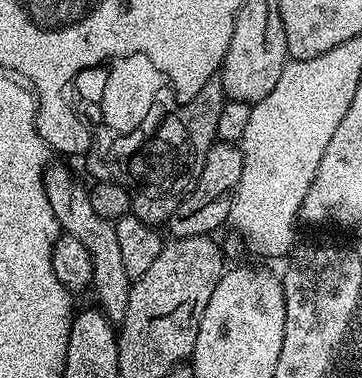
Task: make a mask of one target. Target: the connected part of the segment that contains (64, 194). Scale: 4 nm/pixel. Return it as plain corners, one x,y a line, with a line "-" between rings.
57,162
50,163
46,168
43,186
47,202
51,202
51,210
55,210
55,218
61,224
62,233
71,238
79,238
79,242
87,246
87,254
91,254
93,267
91,292
97,295
96,307
110,322
121,321
127,314
127,301
131,298
133,281
129,279
127,269
123,266
119,241
113,229
114,221
99,218
99,214
91,207
89,188
77,181
77,176
71,169
64,168

